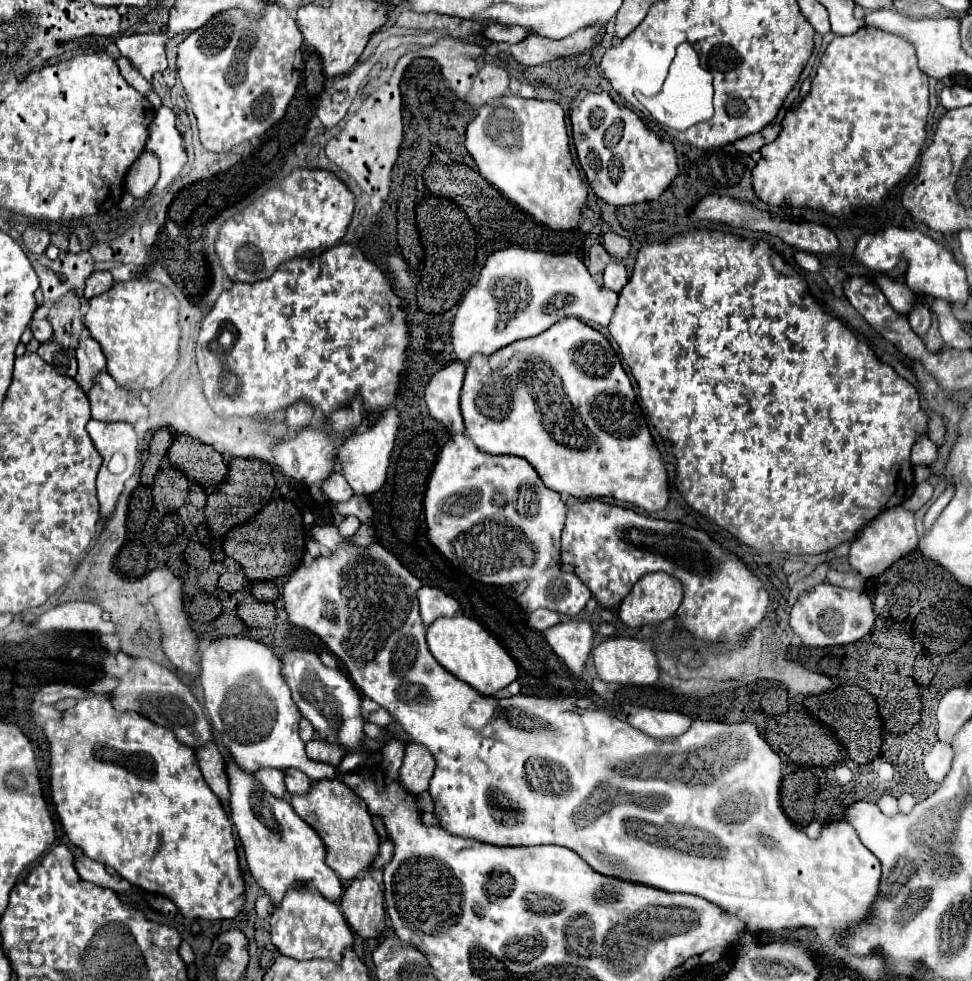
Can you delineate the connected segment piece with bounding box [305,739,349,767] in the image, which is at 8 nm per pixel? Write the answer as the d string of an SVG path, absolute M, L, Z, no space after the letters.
M313 739L305 745L307 757L313 761L331 763L331 765L339 765L339 761L343 759L343 755L347 755L349 751L343 751L341 747L335 747L333 743L323 743L321 739Z

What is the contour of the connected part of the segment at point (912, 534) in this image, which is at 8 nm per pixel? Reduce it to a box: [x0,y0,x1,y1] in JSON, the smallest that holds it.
[849,505,917,577]

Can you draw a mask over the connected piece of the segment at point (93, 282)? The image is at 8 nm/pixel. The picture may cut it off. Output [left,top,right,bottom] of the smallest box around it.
[83,271,113,301]

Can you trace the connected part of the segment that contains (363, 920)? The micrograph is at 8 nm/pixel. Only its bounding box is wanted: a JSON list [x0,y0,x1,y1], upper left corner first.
[341,873,387,939]

